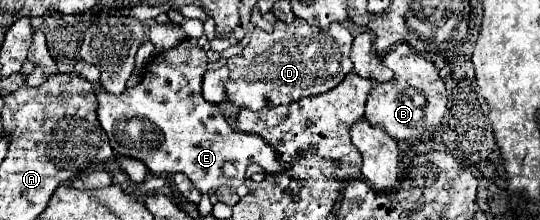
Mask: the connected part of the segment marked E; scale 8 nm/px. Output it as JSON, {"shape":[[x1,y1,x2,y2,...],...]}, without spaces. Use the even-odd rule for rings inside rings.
{"shape":[[185,38,179,46,157,54,155,60,151,62,151,66,147,68,143,80,133,88,125,88,125,92,121,96,113,96,113,94,105,92,103,88,95,86,97,118,109,136,113,152,117,156,129,156,129,158,141,160,153,174,183,172,203,194,207,194,209,190,217,190,219,186,237,188,239,184,245,182,245,170,253,162,259,164,269,174,281,172,283,166,277,162,273,148,263,138,259,138,255,134,243,134,243,132,233,130,227,124,227,120,223,118,223,114,217,110,217,106,209,104,201,96,201,78,207,70,207,62,209,62,207,54,203,48,197,46,197,40],[133,118,143,122,143,130,117,130,121,120,129,122]]}

